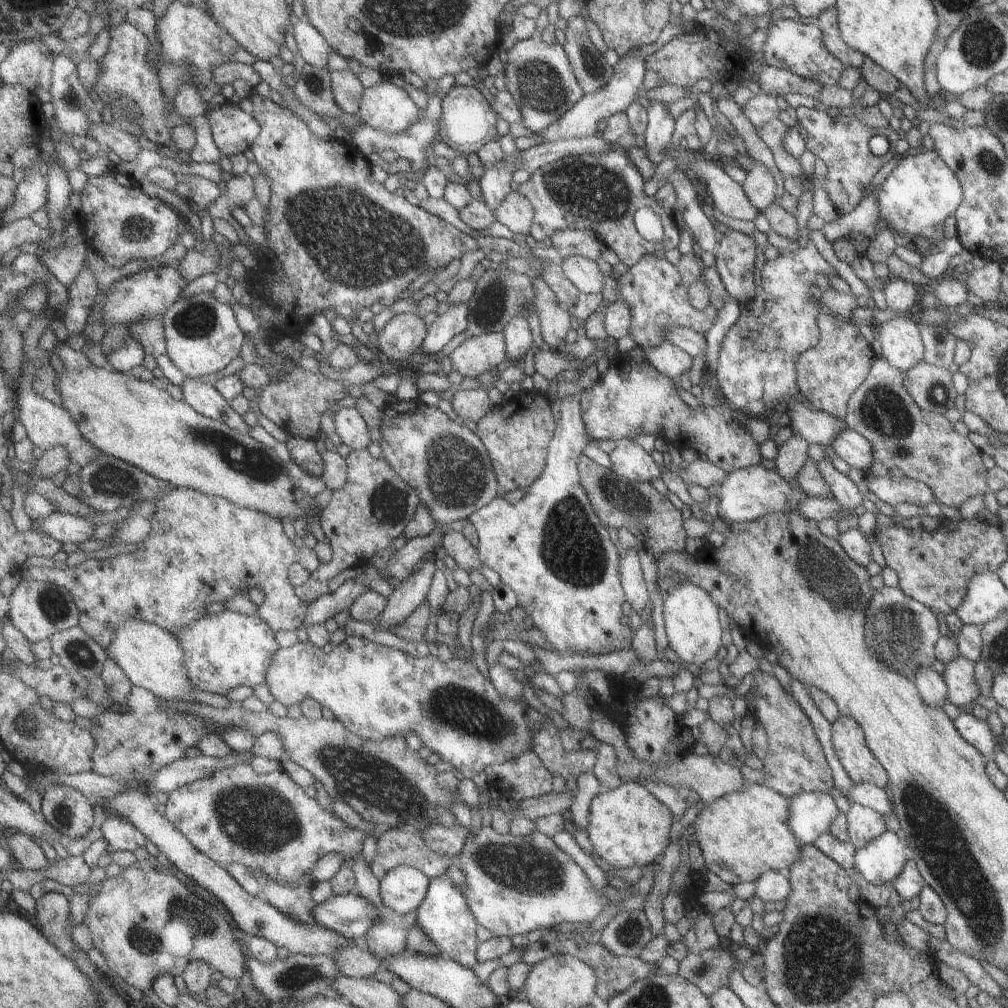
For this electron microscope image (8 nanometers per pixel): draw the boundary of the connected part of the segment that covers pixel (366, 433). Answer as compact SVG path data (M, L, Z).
M340 408L336 412L335 424L343 442L354 451L367 449L374 442L370 426L358 408Z

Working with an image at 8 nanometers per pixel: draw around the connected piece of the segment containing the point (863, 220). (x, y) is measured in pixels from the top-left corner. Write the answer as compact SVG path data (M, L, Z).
M874 189L860 200L860 204L845 215L838 215L836 220L825 223L821 229L826 240L835 240L848 236L851 232L860 232L871 241L876 239L880 228L880 209L878 196L874 196Z

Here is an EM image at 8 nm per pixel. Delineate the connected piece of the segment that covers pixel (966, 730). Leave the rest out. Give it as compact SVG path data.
M964 710L953 721L956 730L983 756L998 750L997 734L992 732L988 721L977 719L969 710Z

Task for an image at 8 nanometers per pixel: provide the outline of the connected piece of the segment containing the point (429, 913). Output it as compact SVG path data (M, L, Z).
M446 873L433 878L427 899L418 910L418 920L427 934L441 948L446 959L458 961L470 967L476 964L476 917L470 908L469 900L461 888Z

